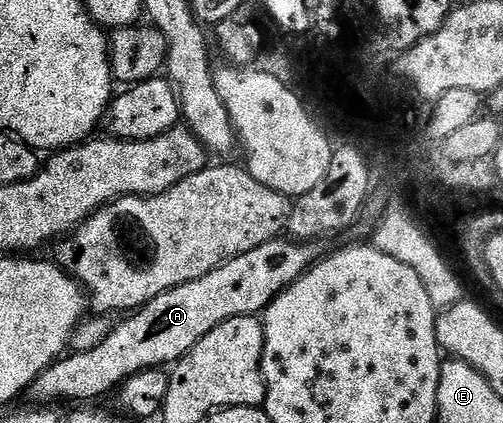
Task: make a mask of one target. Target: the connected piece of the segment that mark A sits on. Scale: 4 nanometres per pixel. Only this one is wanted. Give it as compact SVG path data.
M286 236L271 238L270 241L260 244L260 248L222 263L211 274L205 274L203 278L197 278L156 296L137 312L123 317L126 319L103 342L96 343L91 350L82 350L79 354L67 353L53 362L44 372L40 372L40 376L30 385L29 397L34 397L38 401L35 403L38 404L58 404L54 402L60 401L61 398L71 398L72 401L78 402L74 404L86 404L89 403L86 402L89 398L98 398L101 394L108 393L110 389L113 391L121 387L122 383L133 374L140 374L143 370L166 368L166 365L169 367L177 363L179 358L185 356L205 334L215 330L221 322L227 322L229 318L261 315L274 301L275 296L287 290L301 274L305 274L323 257L322 246L323 243L318 240L291 240Z

